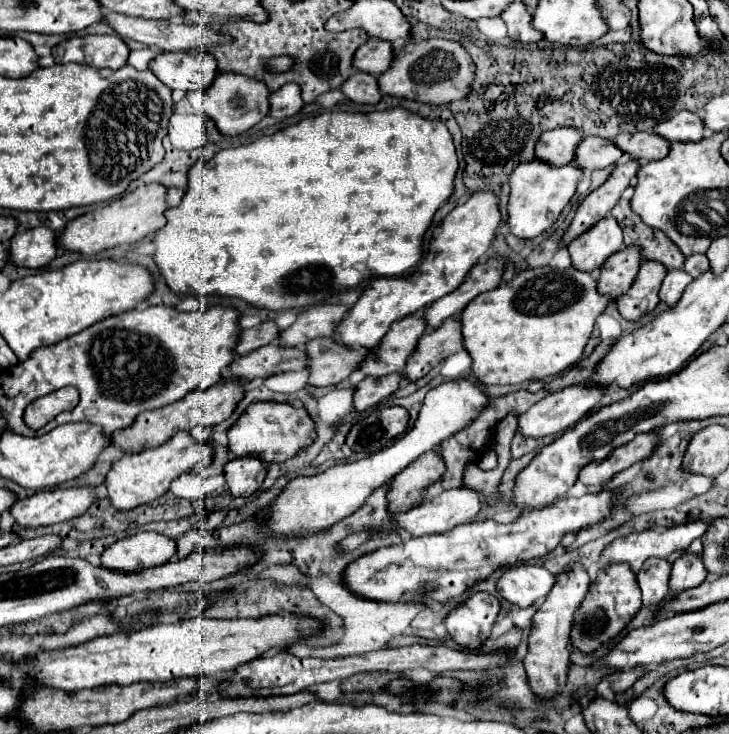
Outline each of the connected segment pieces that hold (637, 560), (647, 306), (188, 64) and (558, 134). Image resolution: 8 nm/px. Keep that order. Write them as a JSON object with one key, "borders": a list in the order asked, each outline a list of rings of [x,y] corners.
{"borders":[[[[686,522],[686,524],[680,524],[680,526],[670,526],[670,528],[664,528],[664,530],[644,530],[644,532],[632,532],[624,538],[618,538],[616,542],[608,544],[598,560],[598,566],[604,568],[606,564],[610,562],[626,562],[630,564],[632,572],[638,574],[638,570],[642,568],[642,564],[648,560],[648,558],[668,558],[670,554],[678,552],[678,550],[686,550],[692,540],[700,538],[702,534],[706,532],[706,522]]],[[[654,260],[642,262],[638,276],[636,276],[634,284],[630,286],[630,290],[616,300],[618,310],[624,320],[638,322],[644,314],[648,314],[656,308],[656,304],[660,302],[658,290],[660,290],[660,284],[662,284],[666,272],[668,272],[668,268],[660,262],[654,262]]],[[[204,50],[198,52],[162,52],[152,64],[150,70],[172,90],[196,92],[212,86],[218,64],[214,56]]],[[[576,128],[548,130],[540,136],[540,142],[536,142],[534,154],[536,158],[542,158],[542,162],[548,162],[552,166],[564,166],[572,162],[572,156],[580,140],[582,132]]]]}

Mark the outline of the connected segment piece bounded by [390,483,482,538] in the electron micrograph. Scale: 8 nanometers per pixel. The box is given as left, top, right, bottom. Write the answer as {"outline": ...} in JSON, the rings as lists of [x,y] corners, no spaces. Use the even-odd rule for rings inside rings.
{"outline":[[[440,483],[430,485],[426,489],[426,498],[428,500],[422,502],[420,506],[416,506],[416,508],[408,510],[408,512],[398,514],[390,522],[390,528],[394,528],[394,530],[408,530],[414,538],[418,538],[418,536],[426,536],[426,534],[442,534],[442,532],[452,530],[458,524],[476,520],[476,514],[482,508],[482,500],[480,500],[480,492],[478,490],[468,488],[468,486],[460,486],[460,488],[452,488],[452,490],[444,490],[442,492],[443,490]],[[439,494],[440,496],[437,496]],[[432,498],[434,500],[430,502]]]}

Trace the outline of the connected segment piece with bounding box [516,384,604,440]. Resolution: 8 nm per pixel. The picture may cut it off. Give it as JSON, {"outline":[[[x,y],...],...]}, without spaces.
{"outline":[[[582,384],[564,388],[560,392],[548,394],[546,398],[542,398],[540,402],[536,402],[530,410],[526,410],[524,414],[518,416],[518,434],[526,436],[526,438],[544,438],[544,436],[552,436],[552,434],[562,434],[564,430],[572,428],[578,420],[582,420],[582,416],[594,408],[594,404],[600,402],[600,398],[604,396],[604,390],[600,388],[586,388]]]}

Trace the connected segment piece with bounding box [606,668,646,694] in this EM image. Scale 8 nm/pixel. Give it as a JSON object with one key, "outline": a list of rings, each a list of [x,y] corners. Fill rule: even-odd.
{"outline":[[[644,668],[644,670],[618,670],[618,672],[614,672],[614,674],[608,674],[606,678],[608,678],[608,682],[610,682],[612,692],[614,692],[614,694],[622,694],[622,692],[626,692],[628,688],[632,688],[632,684],[634,684],[636,680],[640,680],[640,678],[644,676],[644,672],[646,672],[646,668]]]}

